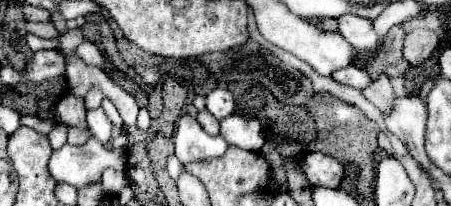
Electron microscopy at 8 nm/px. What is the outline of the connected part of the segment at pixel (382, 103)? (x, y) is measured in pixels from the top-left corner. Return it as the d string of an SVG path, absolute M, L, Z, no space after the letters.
M381 76L379 80L373 80L373 84L363 90L363 96L367 100L371 100L379 110L391 110L391 104L397 98L387 76Z

